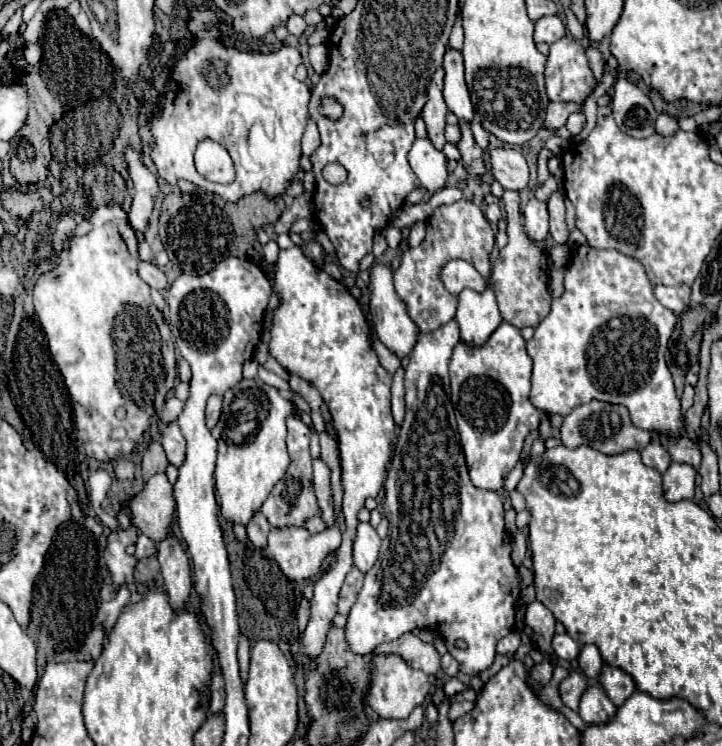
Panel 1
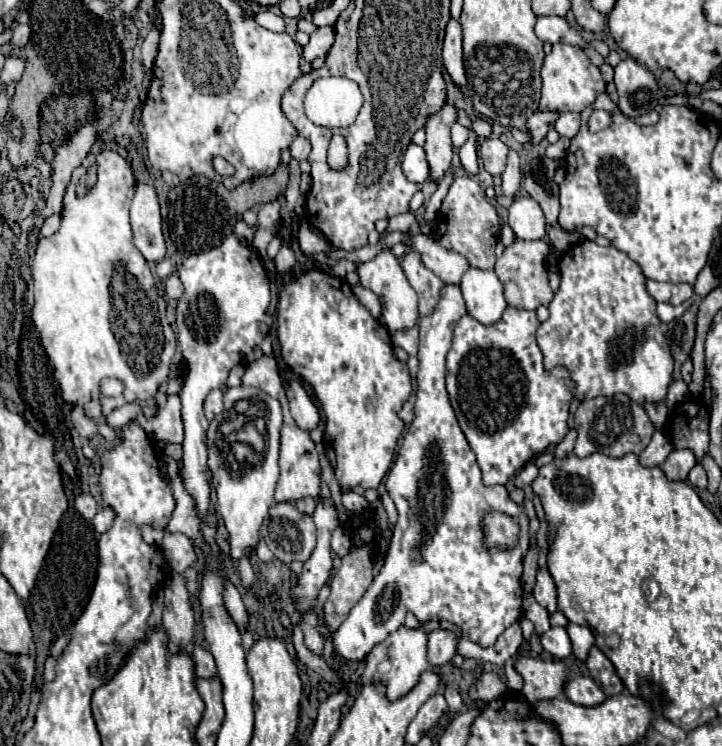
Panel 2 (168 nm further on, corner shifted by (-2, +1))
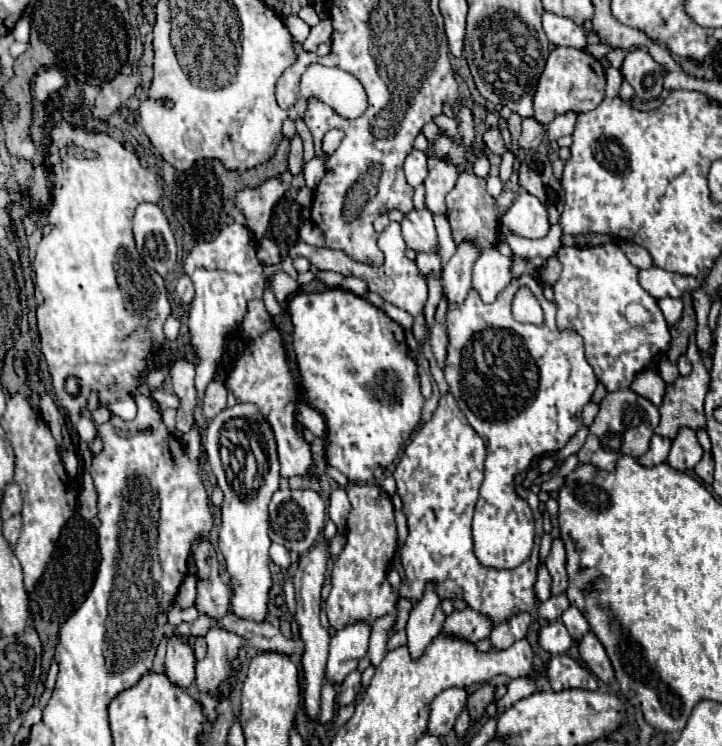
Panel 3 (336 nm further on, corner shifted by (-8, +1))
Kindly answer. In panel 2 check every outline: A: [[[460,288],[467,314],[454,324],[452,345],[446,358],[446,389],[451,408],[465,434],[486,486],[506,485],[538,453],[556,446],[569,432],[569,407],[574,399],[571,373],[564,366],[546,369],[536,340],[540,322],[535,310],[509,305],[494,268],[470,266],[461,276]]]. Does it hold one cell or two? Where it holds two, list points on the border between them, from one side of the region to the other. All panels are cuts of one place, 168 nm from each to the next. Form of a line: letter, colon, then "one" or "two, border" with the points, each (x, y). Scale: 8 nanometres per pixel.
A: two, border (507, 303), (504, 311), (495, 322), (482, 323), (467, 313)

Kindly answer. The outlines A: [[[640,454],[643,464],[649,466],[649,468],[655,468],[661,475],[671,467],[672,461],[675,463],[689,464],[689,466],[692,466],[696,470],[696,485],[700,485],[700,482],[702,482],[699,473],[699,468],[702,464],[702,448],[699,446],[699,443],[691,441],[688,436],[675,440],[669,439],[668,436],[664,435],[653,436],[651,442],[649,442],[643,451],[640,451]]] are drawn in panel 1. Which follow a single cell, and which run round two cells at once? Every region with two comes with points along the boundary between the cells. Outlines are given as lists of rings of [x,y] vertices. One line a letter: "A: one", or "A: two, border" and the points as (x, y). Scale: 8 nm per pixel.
A: two, border (657, 436), (665, 448), (672, 460)

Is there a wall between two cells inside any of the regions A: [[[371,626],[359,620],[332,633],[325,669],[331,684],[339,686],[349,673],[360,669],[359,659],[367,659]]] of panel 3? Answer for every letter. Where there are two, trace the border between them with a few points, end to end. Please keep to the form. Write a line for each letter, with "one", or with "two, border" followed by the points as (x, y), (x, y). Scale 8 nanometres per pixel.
A: one

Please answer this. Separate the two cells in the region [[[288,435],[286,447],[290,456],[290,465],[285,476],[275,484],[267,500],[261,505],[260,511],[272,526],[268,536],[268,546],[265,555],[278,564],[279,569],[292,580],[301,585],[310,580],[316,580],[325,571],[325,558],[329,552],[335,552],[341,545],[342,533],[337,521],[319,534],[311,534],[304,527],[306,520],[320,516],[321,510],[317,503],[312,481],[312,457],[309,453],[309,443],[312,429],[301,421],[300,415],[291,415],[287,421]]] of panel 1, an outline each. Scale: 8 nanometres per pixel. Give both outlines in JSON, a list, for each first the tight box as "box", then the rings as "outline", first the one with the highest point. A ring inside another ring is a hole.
[{"box":[260,414,321,528],"outline":[[[299,414],[289,417],[287,428],[286,447],[291,460],[289,468],[285,472],[285,476],[275,484],[271,494],[260,508],[272,528],[304,527],[306,520],[321,515],[313,487],[312,457],[309,453],[312,429],[301,421]]]},{"box":[264,521,342,585],"outline":[[[337,521],[319,534],[311,534],[305,527],[272,528],[269,531],[268,546],[264,552],[278,564],[279,569],[288,580],[292,580],[296,585],[301,585],[318,579],[319,574],[325,571],[325,558],[329,556],[329,552],[335,552],[341,545],[342,533],[339,529]]]}]

